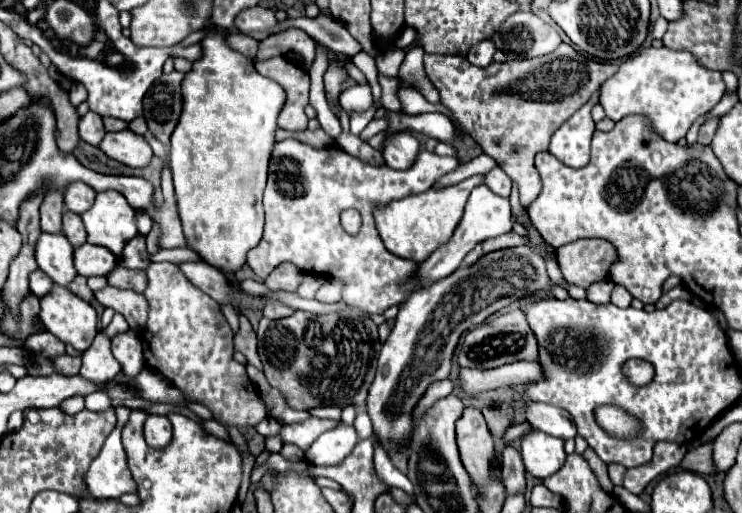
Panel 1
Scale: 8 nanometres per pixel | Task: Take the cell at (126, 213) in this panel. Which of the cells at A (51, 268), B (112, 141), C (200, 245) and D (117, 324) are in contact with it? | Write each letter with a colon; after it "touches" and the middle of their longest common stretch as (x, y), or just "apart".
A: apart
B: apart
C: apart
D: apart

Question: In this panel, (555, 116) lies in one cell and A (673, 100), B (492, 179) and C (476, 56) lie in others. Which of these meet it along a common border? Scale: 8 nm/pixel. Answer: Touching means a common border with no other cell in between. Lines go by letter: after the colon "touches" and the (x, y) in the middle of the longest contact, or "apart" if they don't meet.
A: touches (610, 76)
B: touches (506, 173)
C: touches (478, 66)

